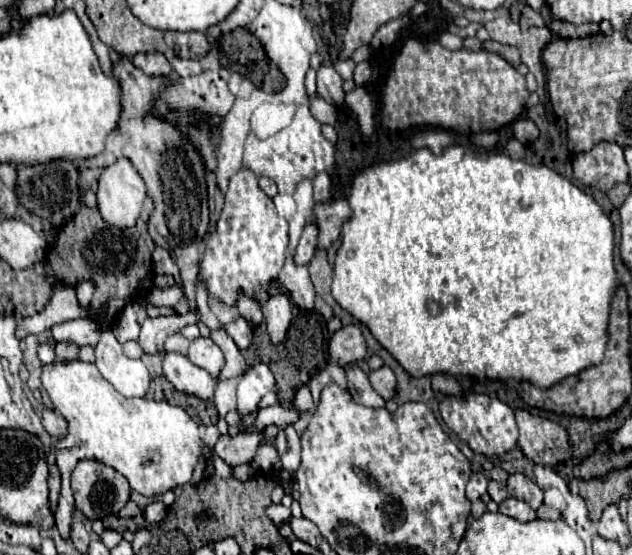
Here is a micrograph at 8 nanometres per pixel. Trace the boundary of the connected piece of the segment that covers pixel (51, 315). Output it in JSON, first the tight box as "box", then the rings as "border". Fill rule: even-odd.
{"box":[16,285,108,337],"border":[[[60,285],[60,289],[54,289],[46,309],[34,317],[26,317],[20,321],[20,327],[16,331],[16,337],[26,337],[30,333],[42,333],[46,329],[50,329],[52,325],[64,323],[64,321],[72,321],[72,319],[82,319],[82,317],[92,317],[98,323],[106,321],[106,313],[108,309],[104,309],[104,305],[100,305],[100,309],[92,309],[82,307],[78,303],[76,291],[68,289],[66,285]]]}

